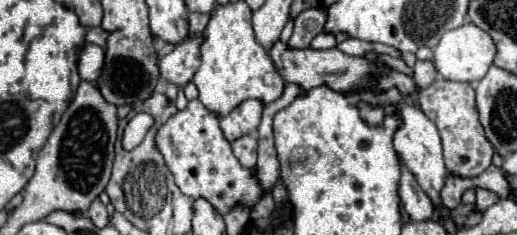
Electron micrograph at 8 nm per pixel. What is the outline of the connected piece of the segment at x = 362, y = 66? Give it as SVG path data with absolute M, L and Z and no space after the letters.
M277 41L271 49L269 49L271 59L277 65L277 71L281 73L281 77L287 83L297 83L301 85L305 91L319 87L321 83L329 83L329 87L337 87L337 91L349 91L355 89L379 89L384 91L391 87L401 87L401 93L409 95L415 91L415 83L411 77L403 75L396 70L392 70L389 74L384 74L379 65L372 64L363 57L351 57L341 53L339 49L327 49L327 51L315 51L315 49L287 49L285 43Z

